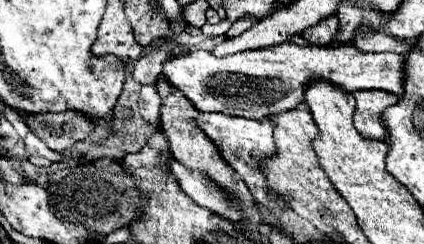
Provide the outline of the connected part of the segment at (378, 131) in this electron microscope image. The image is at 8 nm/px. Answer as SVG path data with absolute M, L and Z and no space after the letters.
M362 90L354 92L356 98L356 112L354 112L354 126L366 140L380 140L386 142L386 130L382 126L382 112L386 106L396 104L398 96L382 90Z

